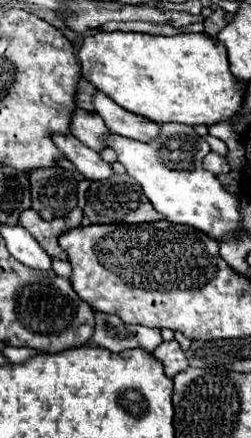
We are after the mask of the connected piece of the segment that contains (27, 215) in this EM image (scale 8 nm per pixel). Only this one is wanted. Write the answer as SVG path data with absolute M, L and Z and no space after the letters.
M79 206L69 210L69 214L65 214L63 218L53 218L53 220L43 220L35 210L25 210L19 216L19 224L41 244L41 248L49 256L65 260L67 254L65 250L61 250L57 238L61 232L81 226L81 218L83 218L83 212Z

